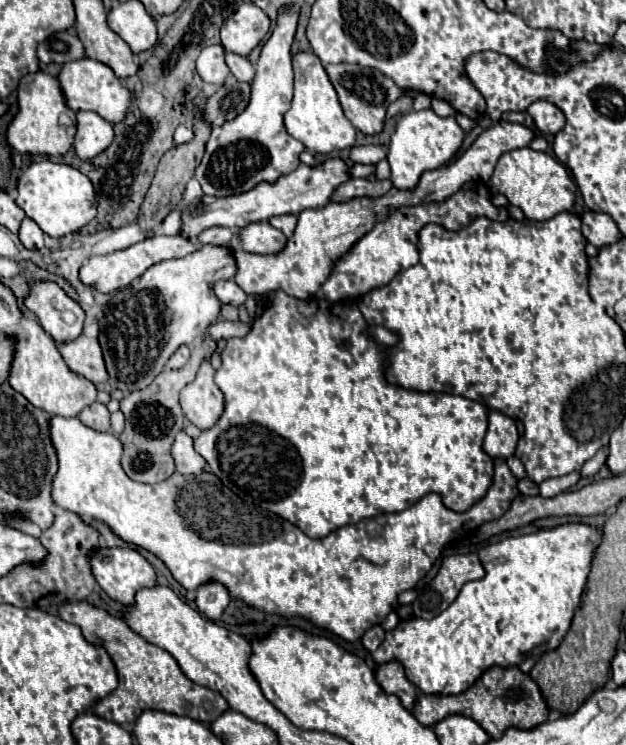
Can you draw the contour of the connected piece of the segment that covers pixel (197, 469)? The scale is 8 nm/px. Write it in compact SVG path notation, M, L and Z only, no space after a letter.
M178 432L174 446L172 446L172 456L176 462L176 470L182 474L198 476L206 466L206 460L194 450L192 438L186 432Z

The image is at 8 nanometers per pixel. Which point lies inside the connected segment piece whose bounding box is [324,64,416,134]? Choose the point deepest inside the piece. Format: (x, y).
(365, 93)

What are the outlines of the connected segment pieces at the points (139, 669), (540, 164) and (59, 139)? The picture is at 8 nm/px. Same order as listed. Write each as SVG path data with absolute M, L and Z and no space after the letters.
M88 602L62 604L58 614L62 620L76 624L90 644L104 646L106 652L114 660L114 666L118 670L118 688L112 694L108 694L108 698L94 704L94 712L100 718L114 720L120 726L132 726L142 712L160 710L160 712L172 712L178 716L188 716L192 720L210 724L214 720L214 716L210 716L202 708L204 698L216 700L216 714L230 710L228 702L226 702L226 698L222 698L222 694L188 680L184 676L184 672L180 670L178 662L172 658L172 654L168 654L166 650L162 650L154 644L148 644L144 638L140 638L136 632L132 632L124 620L108 614L106 610L90 606Z
M528 146L500 156L490 178L490 190L504 194L512 206L518 206L526 214L528 220L548 220L560 212L570 210L574 204L574 182L568 170L554 156L536 152Z
M44 72L26 74L18 86L18 114L14 116L14 120L10 122L10 126L6 130L8 146L20 154L64 156L74 144L76 126L74 124L68 128L58 126L60 116L74 118L74 112L68 106L64 106L64 98L62 98L58 80Z

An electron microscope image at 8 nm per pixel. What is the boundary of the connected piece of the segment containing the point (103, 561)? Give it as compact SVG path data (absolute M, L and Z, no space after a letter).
M108 548L108 554L104 554L102 558L98 558L98 554L94 552L94 556L90 556L90 568L100 588L120 604L132 604L136 590L156 584L156 572L150 562L140 552L130 548Z

